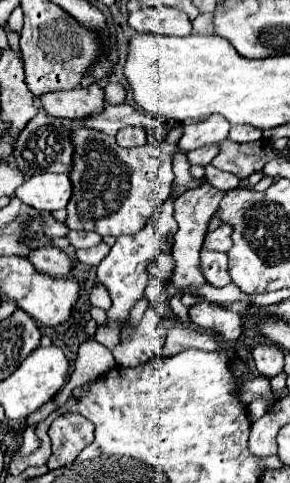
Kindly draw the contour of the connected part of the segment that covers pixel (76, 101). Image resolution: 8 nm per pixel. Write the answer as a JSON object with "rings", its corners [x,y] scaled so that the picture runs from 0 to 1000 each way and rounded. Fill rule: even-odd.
{"rings":[[[321,172],[314,180],[272,180],[224,193],[162,193],[141,201],[141,222],[183,242],[286,251],[362,226],[355,184]]]}

